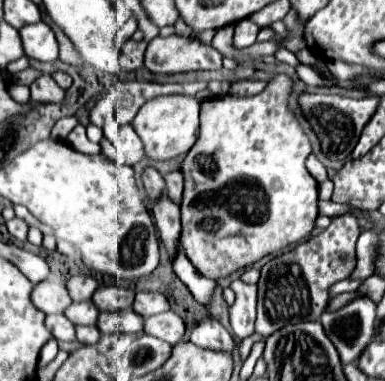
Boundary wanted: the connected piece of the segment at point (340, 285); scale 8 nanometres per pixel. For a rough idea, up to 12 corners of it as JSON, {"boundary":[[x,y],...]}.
{"boundary":[[347,278],[333,286],[331,294],[355,292],[363,280]]}

